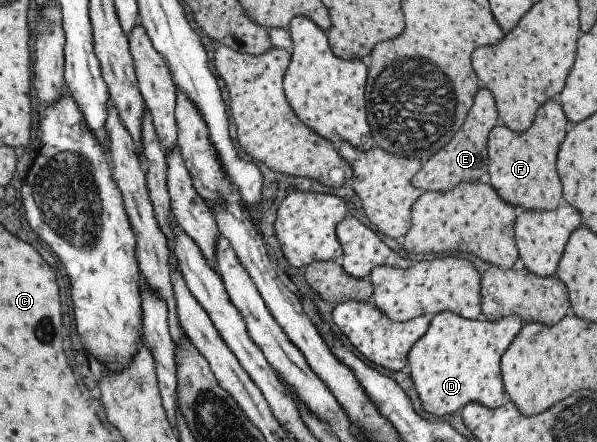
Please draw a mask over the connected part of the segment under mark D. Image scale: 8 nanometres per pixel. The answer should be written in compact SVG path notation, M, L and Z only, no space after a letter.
M450 311L436 313L430 320L426 332L414 342L407 354L406 370L423 410L440 418L444 414L456 412L468 403L477 402L489 409L502 405L507 397L501 381L499 362L520 326L522 320L518 315L501 318L498 322L488 322L484 318L466 320Z

